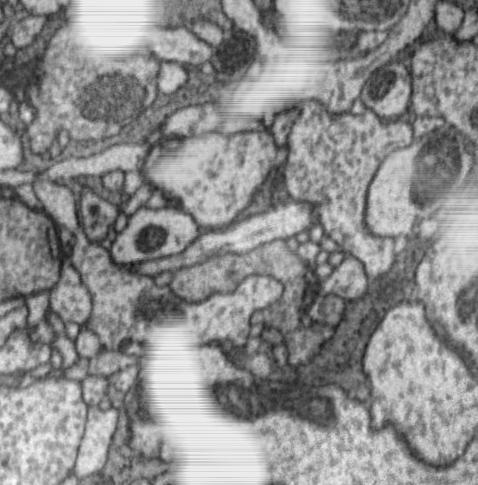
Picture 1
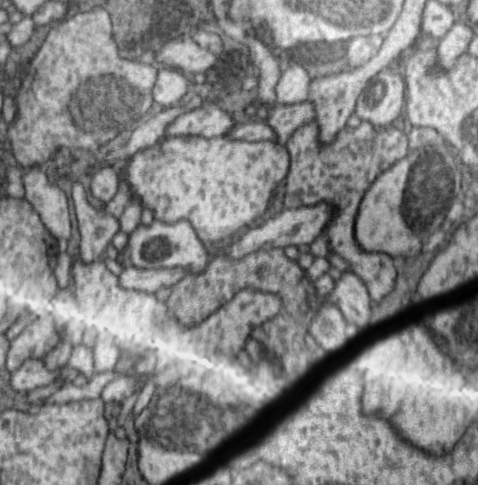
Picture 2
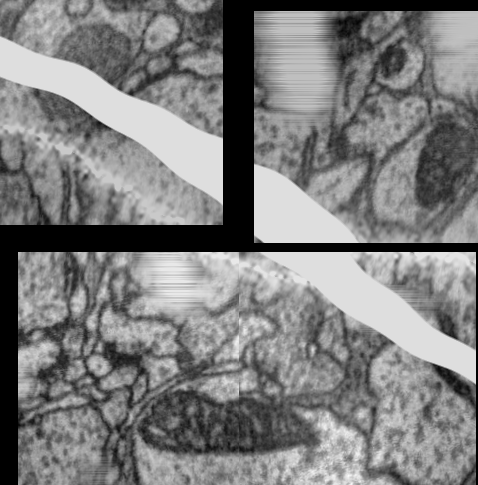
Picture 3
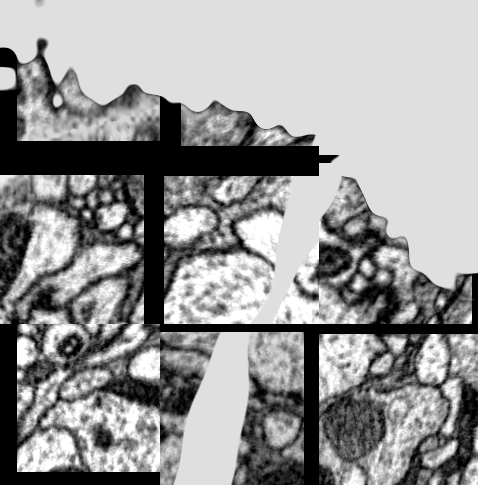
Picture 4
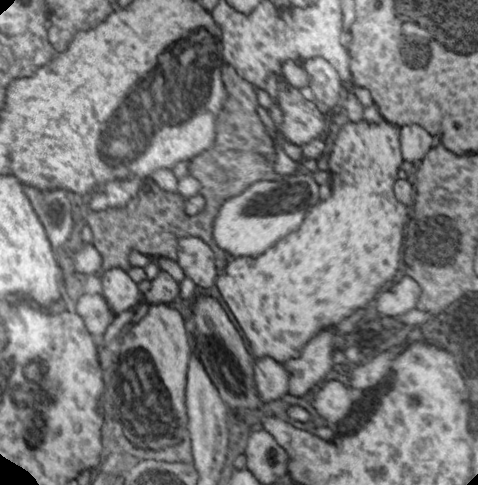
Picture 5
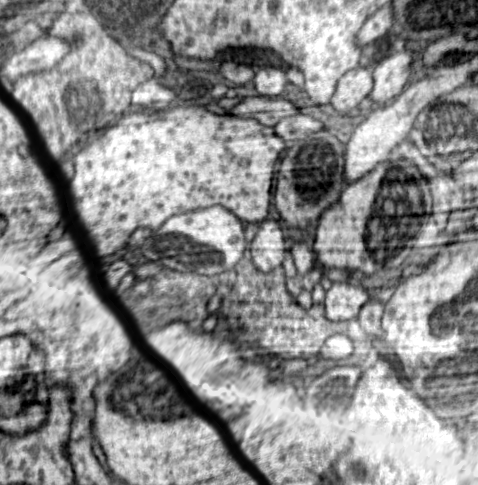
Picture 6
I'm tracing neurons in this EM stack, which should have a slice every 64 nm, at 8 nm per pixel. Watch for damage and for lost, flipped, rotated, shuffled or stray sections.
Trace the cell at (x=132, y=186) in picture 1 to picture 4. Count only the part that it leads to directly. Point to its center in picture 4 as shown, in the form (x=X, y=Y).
(x=397, y=343)

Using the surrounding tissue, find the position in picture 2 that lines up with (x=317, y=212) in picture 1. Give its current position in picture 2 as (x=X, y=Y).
(x=314, y=222)

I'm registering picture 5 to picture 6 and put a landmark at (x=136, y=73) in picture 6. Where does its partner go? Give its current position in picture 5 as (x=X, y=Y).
(x=428, y=293)

